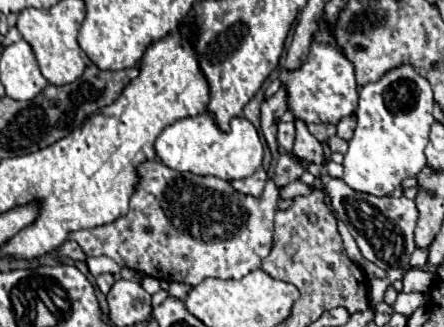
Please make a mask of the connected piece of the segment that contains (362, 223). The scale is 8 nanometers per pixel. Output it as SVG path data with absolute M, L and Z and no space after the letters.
M311 163L307 171L315 177L323 179L325 191L331 195L331 203L337 211L337 215L343 219L343 223L349 227L351 235L355 237L361 253L365 259L375 263L381 269L391 267L407 267L409 259L415 251L415 223L419 219L419 211L415 207L415 199L407 197L375 197L367 193L353 191L347 187L341 179L333 179L329 175L321 175L319 166Z

